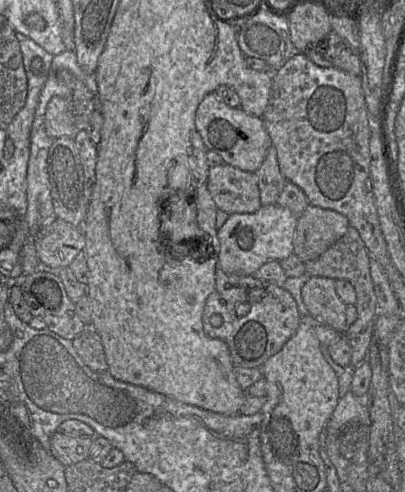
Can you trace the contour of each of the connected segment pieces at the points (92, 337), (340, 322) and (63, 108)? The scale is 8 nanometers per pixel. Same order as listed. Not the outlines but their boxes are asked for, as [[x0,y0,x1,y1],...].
[[72,327,108,372],[301,276,346,333],[44,96,79,138]]

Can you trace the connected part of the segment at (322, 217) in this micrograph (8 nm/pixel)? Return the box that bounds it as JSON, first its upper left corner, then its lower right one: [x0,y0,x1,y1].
[294,205,349,262]

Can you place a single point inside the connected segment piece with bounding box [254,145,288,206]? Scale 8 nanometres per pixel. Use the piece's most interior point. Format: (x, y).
(271, 181)

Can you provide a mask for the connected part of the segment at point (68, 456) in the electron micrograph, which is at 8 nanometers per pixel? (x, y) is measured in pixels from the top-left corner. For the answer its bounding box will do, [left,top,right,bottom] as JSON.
[49,431,94,467]

